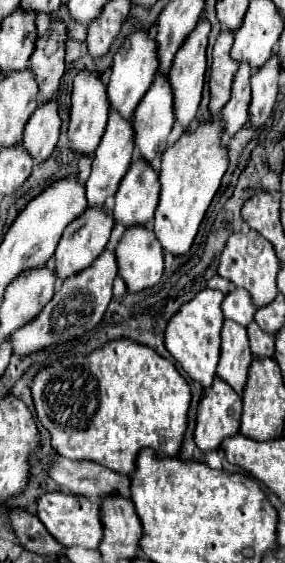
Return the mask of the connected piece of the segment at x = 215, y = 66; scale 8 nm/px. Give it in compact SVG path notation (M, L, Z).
M221 31L213 47L213 63L211 63L211 77L209 77L209 87L211 87L209 113L211 115L217 115L229 101L231 83L239 69L239 65L229 57L231 45L233 45L233 33Z

